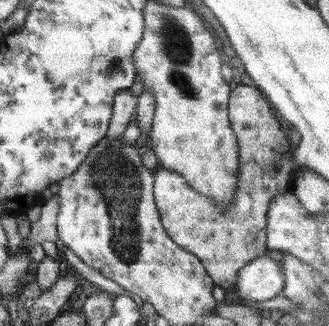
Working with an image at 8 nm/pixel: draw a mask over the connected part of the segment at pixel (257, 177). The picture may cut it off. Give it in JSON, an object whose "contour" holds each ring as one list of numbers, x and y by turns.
{"contour":[[238,82,235,88,229,89,227,114,231,130,236,138,239,164,237,189,235,189,231,204,227,208,219,210,209,198,203,198,201,194,197,194,195,190,189,188,185,180,175,172,161,167,153,171,152,194,160,223,167,237,176,246,183,248,199,259,215,286,233,290,239,269,243,268,250,260,264,254,266,250,265,213,267,213,267,205,273,197,291,193,291,183,293,183,293,175,297,169,293,168,294,162,292,161,292,154,289,153,288,138,279,129,278,117,256,87]]}

